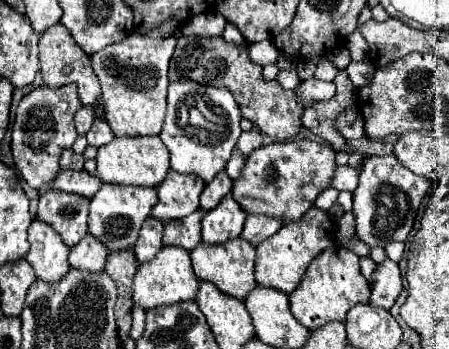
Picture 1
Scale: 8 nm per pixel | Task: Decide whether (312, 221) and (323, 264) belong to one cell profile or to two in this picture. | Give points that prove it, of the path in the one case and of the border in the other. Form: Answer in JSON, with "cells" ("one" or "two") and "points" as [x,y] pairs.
{"cells":"two","points":[[289,295],[293,293],[293,290],[297,289],[305,270],[313,261],[313,258],[316,258],[320,253],[324,253],[329,246],[338,241]]}

